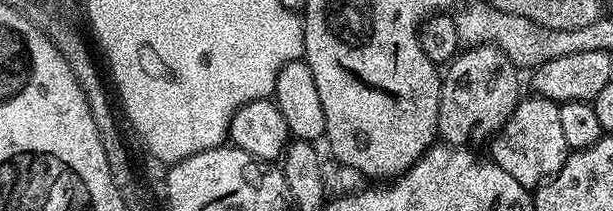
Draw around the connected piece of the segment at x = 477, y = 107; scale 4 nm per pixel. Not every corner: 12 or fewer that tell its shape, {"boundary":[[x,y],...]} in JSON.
{"boundary":[[494,44],[458,51],[441,78],[438,137],[477,146],[522,99]]}

